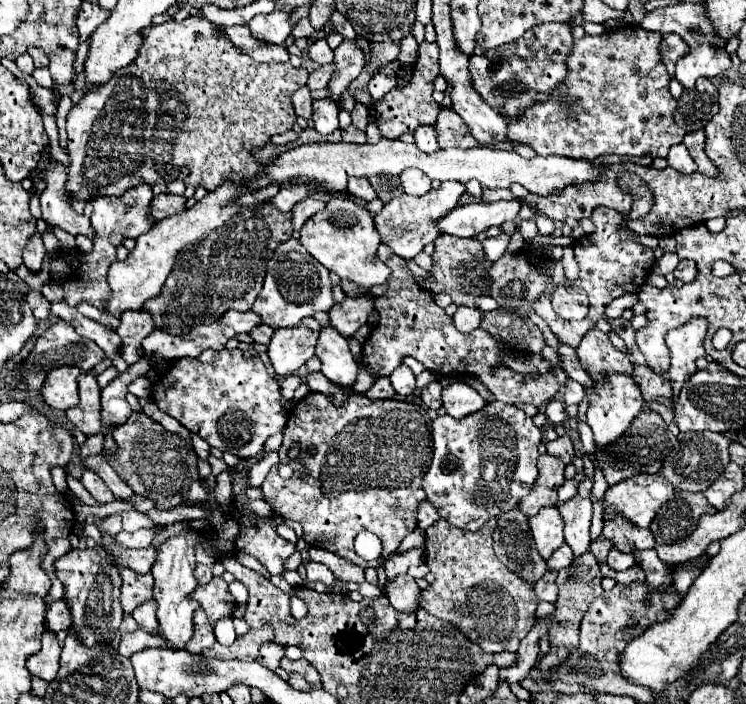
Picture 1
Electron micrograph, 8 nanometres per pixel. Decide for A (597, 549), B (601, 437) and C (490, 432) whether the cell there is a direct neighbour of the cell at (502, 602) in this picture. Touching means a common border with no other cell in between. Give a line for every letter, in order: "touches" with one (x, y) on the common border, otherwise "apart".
A: apart
B: apart
C: touches (465, 529)

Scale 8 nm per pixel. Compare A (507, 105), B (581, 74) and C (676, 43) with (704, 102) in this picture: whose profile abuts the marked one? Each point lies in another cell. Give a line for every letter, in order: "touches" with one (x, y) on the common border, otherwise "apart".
A: apart
B: touches (675, 119)
C: apart

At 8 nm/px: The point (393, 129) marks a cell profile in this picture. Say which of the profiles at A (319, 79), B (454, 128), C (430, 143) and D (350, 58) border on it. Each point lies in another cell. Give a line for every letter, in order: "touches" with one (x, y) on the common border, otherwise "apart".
A: apart
B: touches (437, 116)
C: touches (423, 124)
D: apart

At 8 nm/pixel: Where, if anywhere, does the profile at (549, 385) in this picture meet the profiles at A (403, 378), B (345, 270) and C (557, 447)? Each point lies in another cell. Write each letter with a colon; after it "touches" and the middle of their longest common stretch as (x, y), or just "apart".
A: touches (394, 369)
B: touches (383, 263)
C: apart

